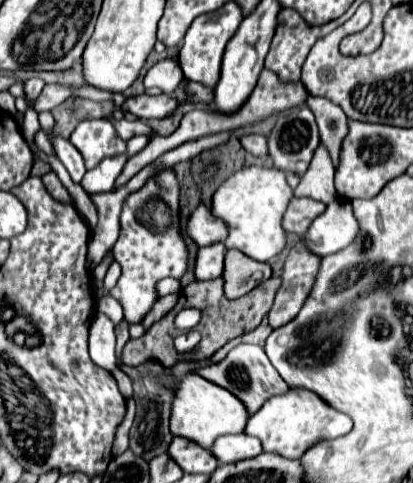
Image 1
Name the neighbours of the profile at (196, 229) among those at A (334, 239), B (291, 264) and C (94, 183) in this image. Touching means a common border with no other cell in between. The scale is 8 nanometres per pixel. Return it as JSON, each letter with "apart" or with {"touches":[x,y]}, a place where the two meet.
{"A":"apart","B":"apart","C":"apart"}

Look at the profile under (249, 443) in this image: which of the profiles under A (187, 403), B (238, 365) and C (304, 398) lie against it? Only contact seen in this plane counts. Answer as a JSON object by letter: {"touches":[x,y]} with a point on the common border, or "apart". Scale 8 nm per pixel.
{"A":{"touches":[223,435]},"B":"apart","C":{"touches":[257,438]}}

